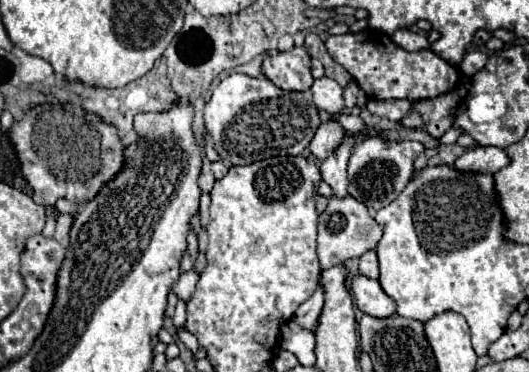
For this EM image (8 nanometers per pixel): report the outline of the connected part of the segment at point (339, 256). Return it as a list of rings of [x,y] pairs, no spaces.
[[[331,198],[325,212],[319,214],[319,236],[317,236],[317,256],[321,262],[321,270],[347,262],[349,258],[363,256],[365,250],[373,250],[381,240],[381,226],[373,220],[367,206],[359,200],[347,198]]]

